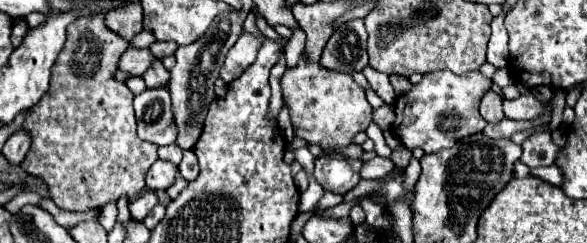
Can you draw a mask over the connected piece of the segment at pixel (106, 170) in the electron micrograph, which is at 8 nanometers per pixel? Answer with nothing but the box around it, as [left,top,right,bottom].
[22,16,158,210]

